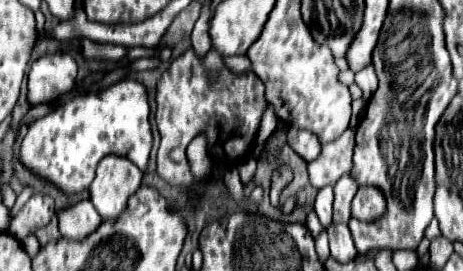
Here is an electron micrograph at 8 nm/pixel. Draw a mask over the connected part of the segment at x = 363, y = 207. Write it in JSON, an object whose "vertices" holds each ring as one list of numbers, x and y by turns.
{"vertices":[[360,186,352,200,352,216,358,220,376,220,386,212,386,198,374,186]]}

